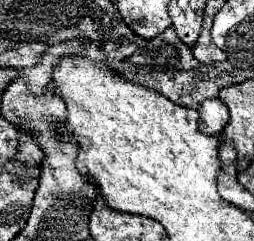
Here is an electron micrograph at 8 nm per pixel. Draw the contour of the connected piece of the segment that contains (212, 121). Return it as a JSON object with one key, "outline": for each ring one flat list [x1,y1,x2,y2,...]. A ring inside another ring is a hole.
{"outline":[[218,97,204,101,204,105,198,109,198,113,200,113,198,129,202,133,220,135,228,123,228,107]]}

